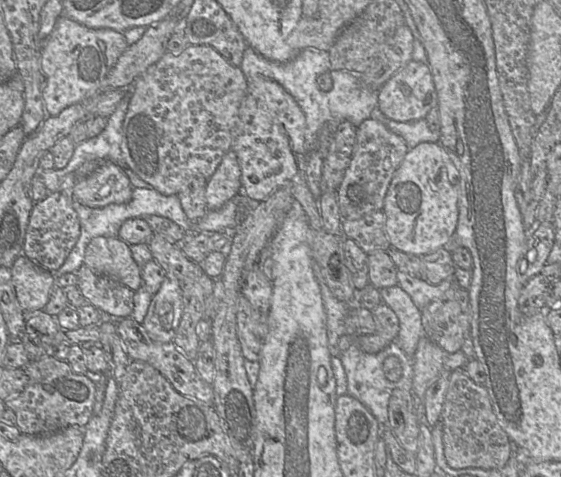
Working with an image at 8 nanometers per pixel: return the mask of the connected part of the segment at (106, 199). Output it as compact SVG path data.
M106 164L75 184L73 200L89 208L124 204L131 200L133 188L119 166Z

